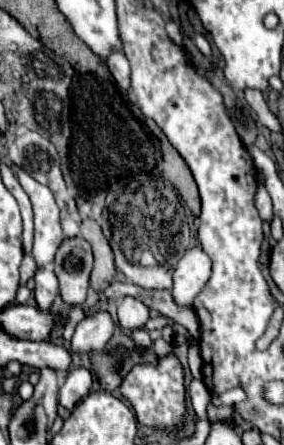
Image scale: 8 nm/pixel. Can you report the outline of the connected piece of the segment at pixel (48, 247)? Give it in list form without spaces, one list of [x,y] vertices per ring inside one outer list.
[[[16,168],[16,176],[30,196],[32,208],[34,208],[34,248],[32,256],[36,260],[36,268],[46,268],[52,264],[54,254],[64,240],[62,226],[60,226],[60,210],[54,202],[54,194],[48,186],[38,184],[34,178],[30,178],[26,172]]]

